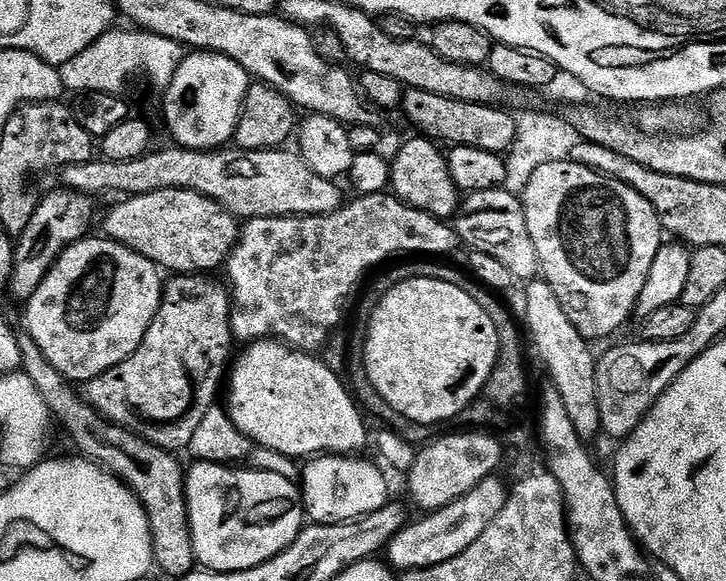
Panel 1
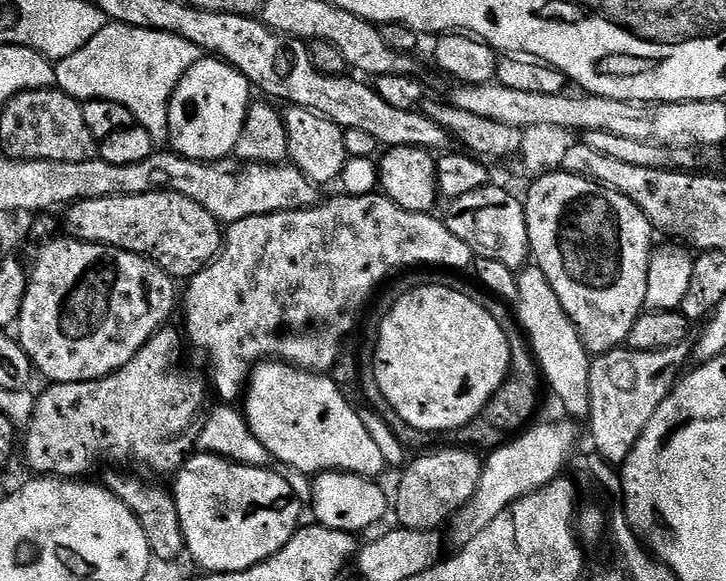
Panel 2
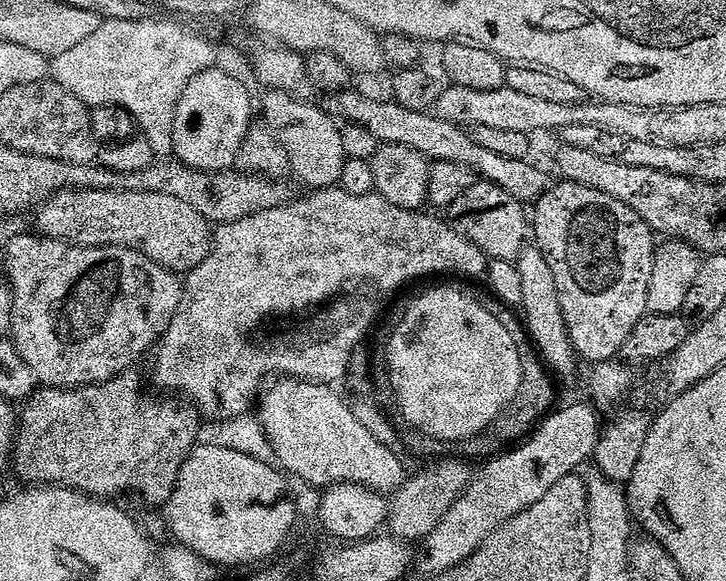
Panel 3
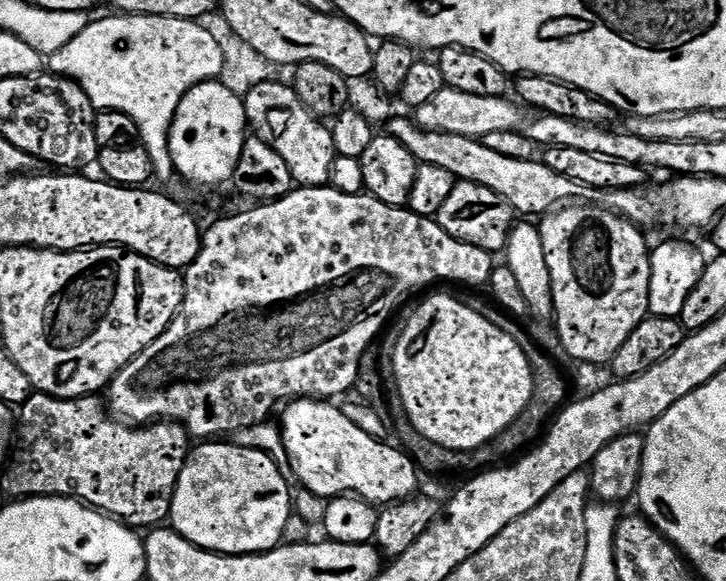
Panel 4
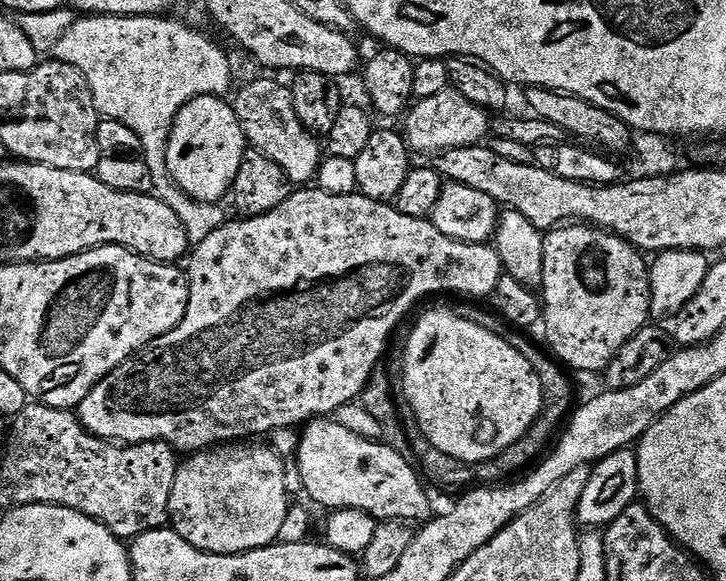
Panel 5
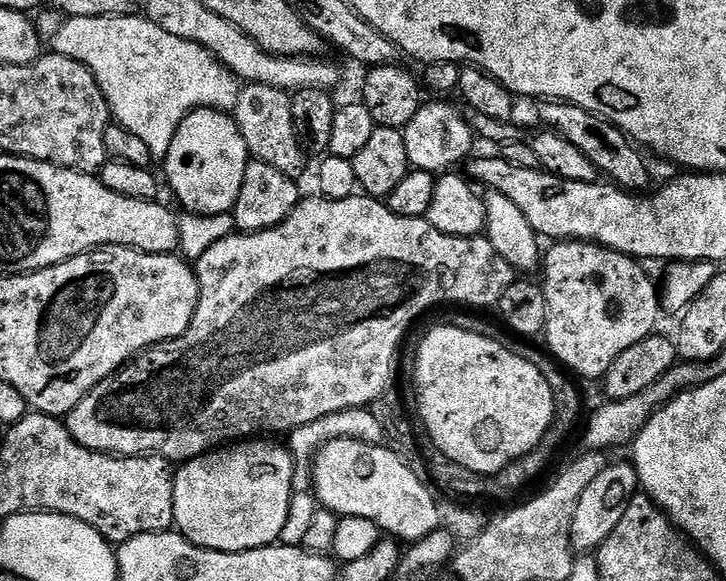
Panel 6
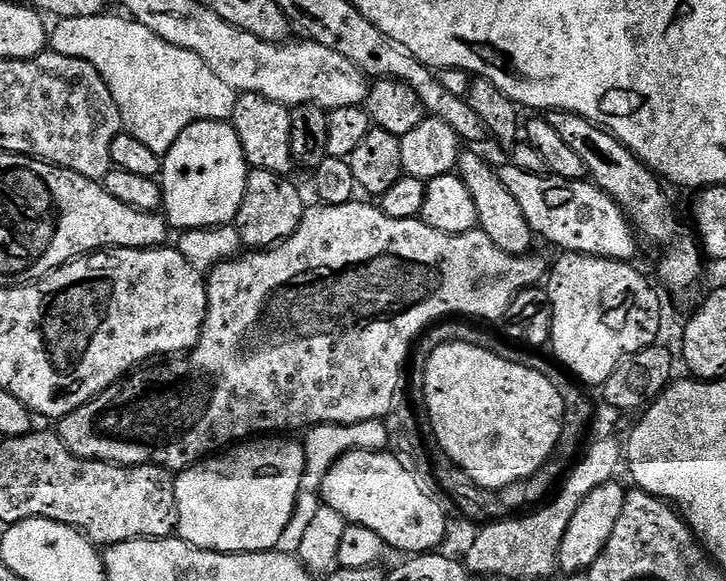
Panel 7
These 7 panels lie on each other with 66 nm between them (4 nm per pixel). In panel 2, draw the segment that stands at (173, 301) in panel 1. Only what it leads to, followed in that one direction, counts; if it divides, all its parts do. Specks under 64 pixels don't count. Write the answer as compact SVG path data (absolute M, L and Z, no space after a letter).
M172 326L158 329L146 346L142 346L142 350L126 362L126 366L109 376L69 384L49 383L48 389L36 396L32 419L26 425L28 433L22 436L22 456L29 469L40 476L84 478L87 472L99 466L103 456L113 456L116 460L137 460L152 472L179 472L185 459L193 455L199 434L206 424L210 411L210 380L205 373L203 376L192 368L180 365L182 336L177 332Z

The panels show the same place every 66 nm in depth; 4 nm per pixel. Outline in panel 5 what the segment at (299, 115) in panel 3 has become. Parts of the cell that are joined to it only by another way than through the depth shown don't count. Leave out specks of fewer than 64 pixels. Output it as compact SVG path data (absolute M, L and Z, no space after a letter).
M252 78L243 86L240 93L235 93L234 107L238 114L238 122L244 131L244 139L255 151L266 154L282 170L286 170L288 179L296 186L308 186L320 175L322 144L298 118L298 110L294 110L294 98L291 87L287 83L279 84L276 80L258 80Z

